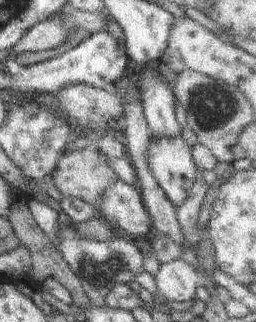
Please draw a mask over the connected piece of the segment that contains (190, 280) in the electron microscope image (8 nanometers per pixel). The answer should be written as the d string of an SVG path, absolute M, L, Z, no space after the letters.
M183 260L161 264L158 272L156 272L153 277L158 291L162 294L162 298L173 303L182 303L183 301L192 300L196 297L196 287L202 283L201 274L197 273L192 265Z

